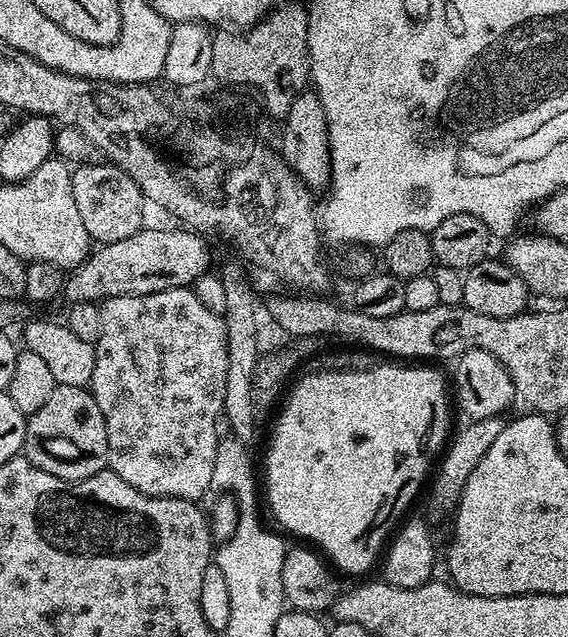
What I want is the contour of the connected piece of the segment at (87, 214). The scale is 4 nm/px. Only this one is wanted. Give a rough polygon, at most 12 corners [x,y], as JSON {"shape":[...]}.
{"shape":[[110,161],[76,166],[73,201],[96,244],[145,227],[137,181]]}

